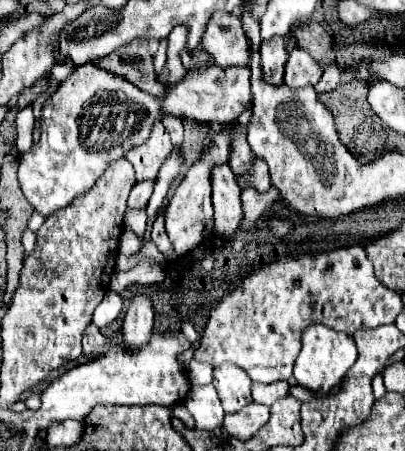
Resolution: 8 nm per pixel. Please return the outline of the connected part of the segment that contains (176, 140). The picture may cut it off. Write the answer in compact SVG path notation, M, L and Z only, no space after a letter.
M165 113L161 117L161 121L167 127L173 145L181 145L183 143L183 121L179 117L175 117L175 115L169 115L169 113Z

